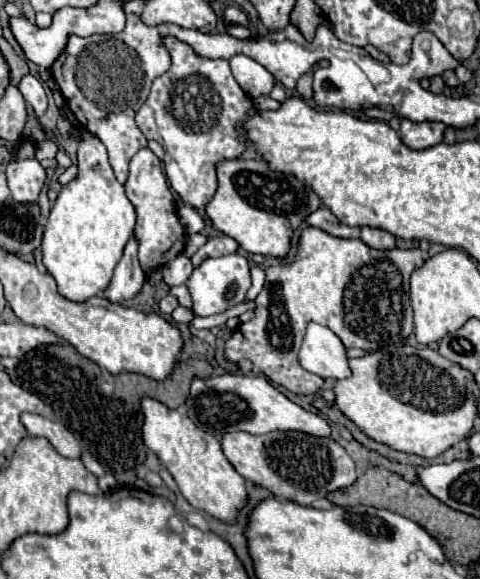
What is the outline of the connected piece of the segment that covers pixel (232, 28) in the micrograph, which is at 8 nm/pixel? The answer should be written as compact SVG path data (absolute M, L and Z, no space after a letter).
M222 16L222 22L224 22L224 26L226 26L226 32L228 32L230 36L236 36L236 38L248 38L248 36L250 36L250 30L248 30L246 26L240 26L240 24L226 22L226 20L224 20L224 16Z

